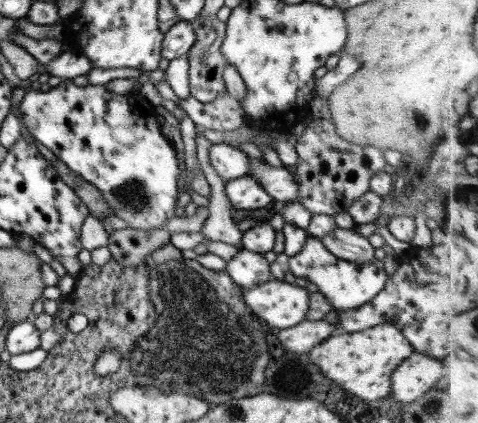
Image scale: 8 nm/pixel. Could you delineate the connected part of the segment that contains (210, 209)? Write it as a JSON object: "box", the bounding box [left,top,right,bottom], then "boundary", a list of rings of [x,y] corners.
{"box":[194,129,241,247],"boundary":[[[195,129],[194,141],[198,166],[208,182],[210,195],[207,197],[207,217],[200,226],[200,235],[207,241],[218,241],[236,247],[241,243],[241,232],[230,217],[230,203],[224,195],[224,181],[214,173],[208,150],[211,143]]]}

